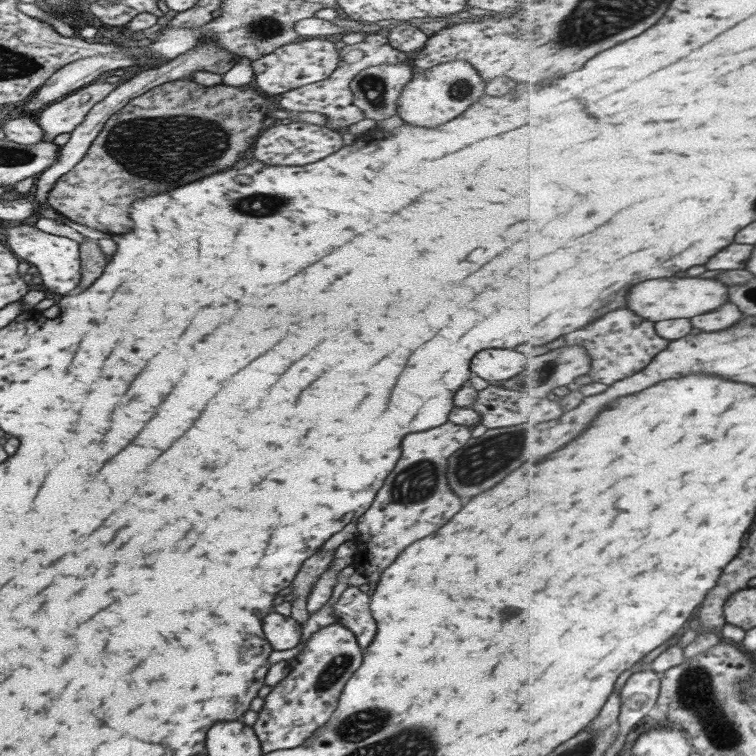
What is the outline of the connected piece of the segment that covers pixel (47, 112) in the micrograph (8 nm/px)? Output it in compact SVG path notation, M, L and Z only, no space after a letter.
M127 73L114 83L90 83L48 104L36 120L44 132L42 140L50 142L58 134L71 134L94 104L103 100L110 90L130 78L131 76Z

